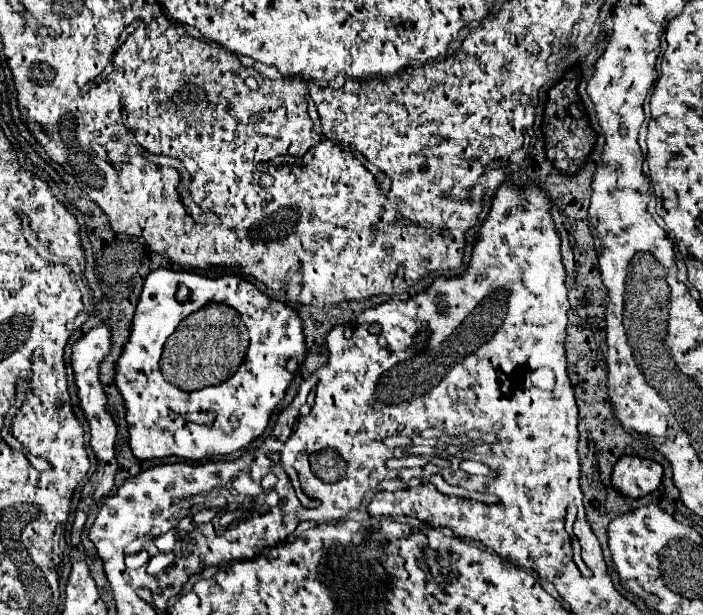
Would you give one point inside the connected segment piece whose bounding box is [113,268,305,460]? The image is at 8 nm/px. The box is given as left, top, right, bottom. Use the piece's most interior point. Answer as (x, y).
(163, 421)

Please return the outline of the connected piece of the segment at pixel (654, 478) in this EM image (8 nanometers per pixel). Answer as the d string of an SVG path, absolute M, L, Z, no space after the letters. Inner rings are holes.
M623 456L613 468L611 482L625 498L641 498L657 490L661 476L661 464L637 456Z

